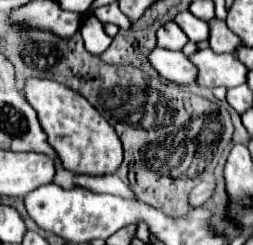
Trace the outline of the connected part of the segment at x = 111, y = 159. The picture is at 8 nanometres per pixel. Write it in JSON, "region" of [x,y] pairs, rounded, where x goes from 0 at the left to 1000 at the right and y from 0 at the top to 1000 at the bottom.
{"region":[[[119,318],[95,343],[95,400],[111,424],[142,449],[150,490],[190,547],[198,596],[221,612],[245,678],[261,694],[285,694],[292,710],[451,710],[466,694],[466,669],[482,661],[482,588],[435,522],[435,506],[411,490],[403,465],[387,465],[332,392],[292,376],[285,359],[261,359],[253,343],[221,327],[158,327]]]}

